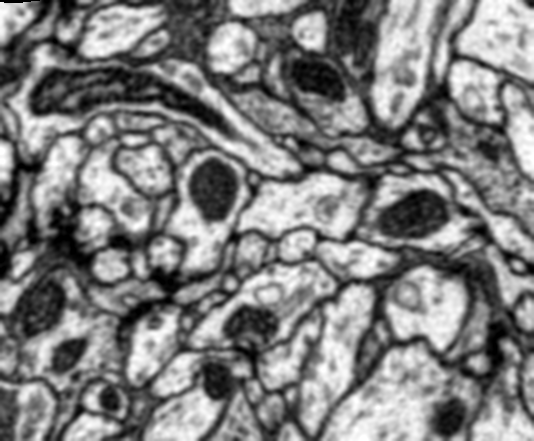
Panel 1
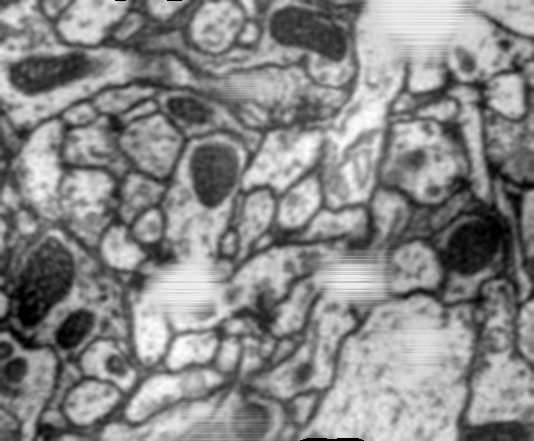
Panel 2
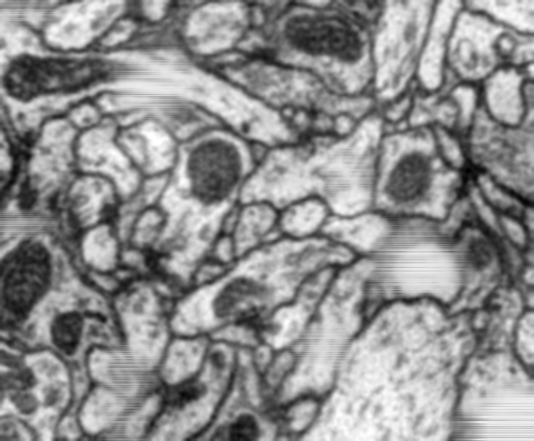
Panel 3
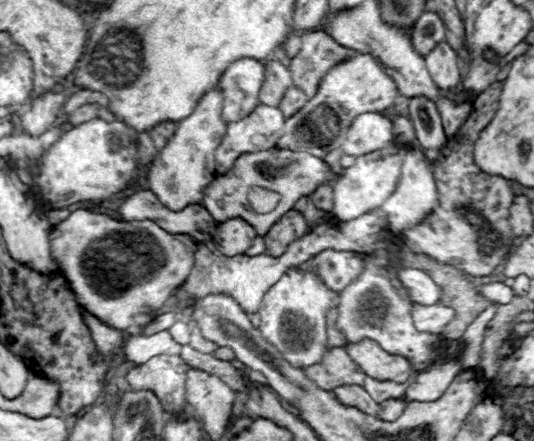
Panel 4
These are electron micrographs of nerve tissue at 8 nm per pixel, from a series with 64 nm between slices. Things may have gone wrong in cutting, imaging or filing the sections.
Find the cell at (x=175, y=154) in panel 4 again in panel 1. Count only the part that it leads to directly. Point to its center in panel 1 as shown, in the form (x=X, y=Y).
(x=332, y=369)

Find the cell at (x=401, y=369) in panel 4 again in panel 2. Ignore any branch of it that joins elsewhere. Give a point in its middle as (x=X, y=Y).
(x=152, y=143)

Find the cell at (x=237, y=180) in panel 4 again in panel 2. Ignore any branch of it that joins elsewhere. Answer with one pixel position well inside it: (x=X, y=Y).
(x=265, y=279)

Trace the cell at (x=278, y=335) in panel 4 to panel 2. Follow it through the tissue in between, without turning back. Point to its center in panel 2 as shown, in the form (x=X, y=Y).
(x=200, y=205)

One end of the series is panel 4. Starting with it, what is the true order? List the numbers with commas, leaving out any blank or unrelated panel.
4, 1, 3, 2

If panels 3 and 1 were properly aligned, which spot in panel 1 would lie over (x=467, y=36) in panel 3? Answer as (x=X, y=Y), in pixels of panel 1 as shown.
(x=470, y=83)

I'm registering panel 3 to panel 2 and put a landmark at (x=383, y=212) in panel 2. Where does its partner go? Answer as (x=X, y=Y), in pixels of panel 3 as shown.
(x=390, y=220)

